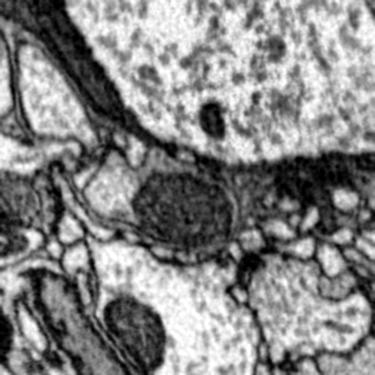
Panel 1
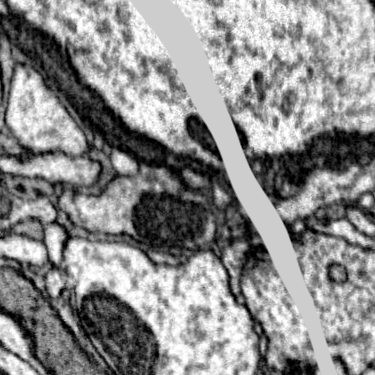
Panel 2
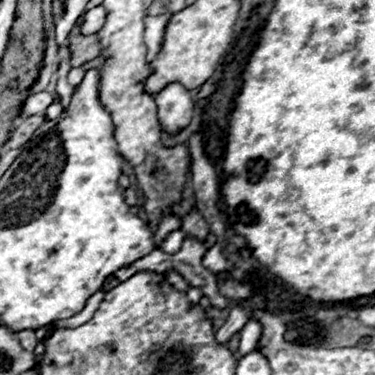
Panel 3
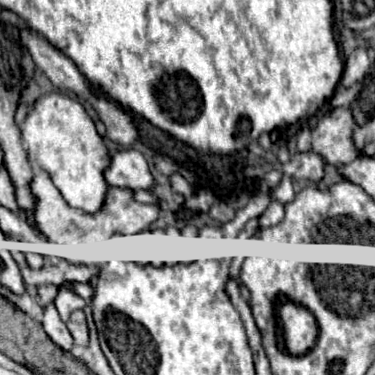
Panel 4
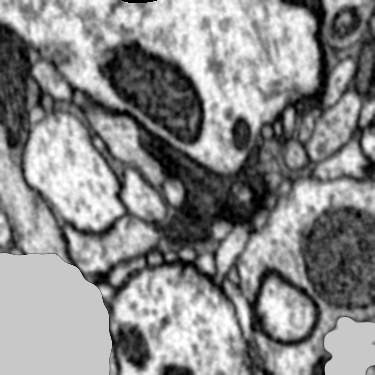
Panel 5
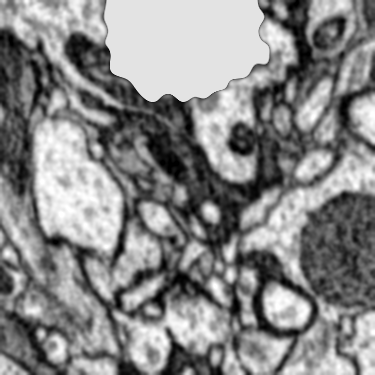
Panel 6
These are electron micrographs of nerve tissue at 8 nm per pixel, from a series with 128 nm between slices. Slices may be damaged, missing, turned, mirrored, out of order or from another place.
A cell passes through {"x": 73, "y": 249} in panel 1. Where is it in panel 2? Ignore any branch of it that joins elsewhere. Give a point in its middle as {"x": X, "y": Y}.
{"x": 56, "y": 278}

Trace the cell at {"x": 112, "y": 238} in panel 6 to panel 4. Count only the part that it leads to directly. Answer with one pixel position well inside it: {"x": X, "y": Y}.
{"x": 58, "y": 133}

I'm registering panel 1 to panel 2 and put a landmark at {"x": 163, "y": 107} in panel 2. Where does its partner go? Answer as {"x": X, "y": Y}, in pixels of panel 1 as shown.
{"x": 173, "y": 101}

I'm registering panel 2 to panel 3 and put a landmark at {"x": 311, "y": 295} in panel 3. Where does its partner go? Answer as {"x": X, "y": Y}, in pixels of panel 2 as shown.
{"x": 334, "y": 109}

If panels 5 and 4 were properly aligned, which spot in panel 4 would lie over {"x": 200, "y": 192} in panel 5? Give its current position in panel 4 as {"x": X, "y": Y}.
{"x": 201, "y": 181}

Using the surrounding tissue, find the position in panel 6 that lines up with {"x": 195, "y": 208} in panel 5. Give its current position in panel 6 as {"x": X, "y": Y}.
{"x": 195, "y": 208}

